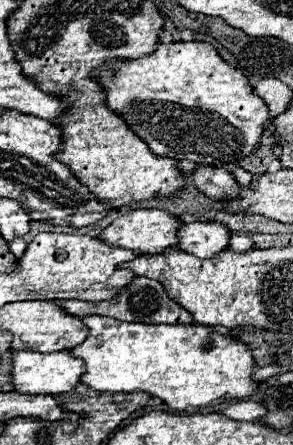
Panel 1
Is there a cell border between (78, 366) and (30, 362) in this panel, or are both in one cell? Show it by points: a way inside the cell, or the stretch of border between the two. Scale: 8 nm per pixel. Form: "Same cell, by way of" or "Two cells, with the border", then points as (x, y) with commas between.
Same cell, by way of (37, 363)

